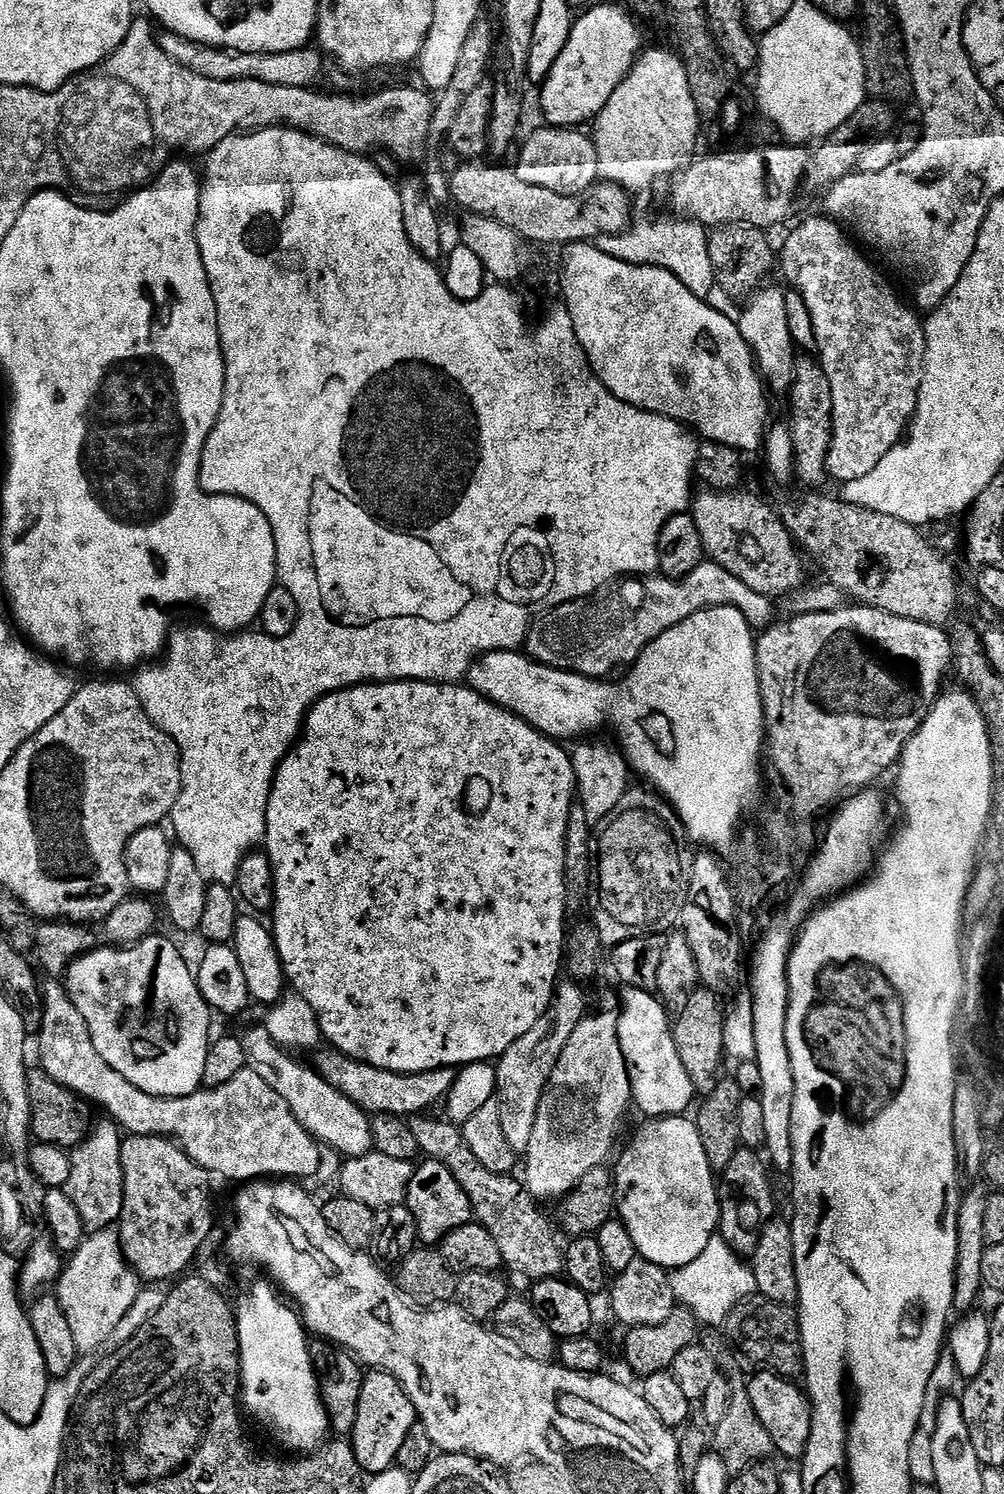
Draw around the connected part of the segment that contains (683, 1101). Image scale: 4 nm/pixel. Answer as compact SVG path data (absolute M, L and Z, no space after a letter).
M632 1004L624 1013L619 1013L616 1022L618 1042L627 1065L627 1087L630 1089L630 1100L631 1103L633 1100L648 1118L678 1116L687 1113L687 1108L692 1104L690 1085L671 1084L668 1081L668 1075L672 1072L672 1063L675 1065L680 1056L673 1040L673 1029L659 1028L656 1025L663 1012L664 1008L660 1004L650 1005L648 1012L643 1012L638 1005Z

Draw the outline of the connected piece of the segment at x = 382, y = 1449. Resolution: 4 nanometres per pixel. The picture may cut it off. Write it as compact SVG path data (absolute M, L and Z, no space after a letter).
M369 1371L360 1383L356 1417L350 1429L352 1453L360 1464L361 1473L375 1474L393 1467L402 1442L417 1422L416 1407L396 1379L388 1372Z

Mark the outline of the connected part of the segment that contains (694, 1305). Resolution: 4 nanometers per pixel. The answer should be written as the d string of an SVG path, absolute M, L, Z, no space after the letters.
M712 1238L698 1258L669 1273L673 1299L688 1309L701 1325L712 1324L716 1327L723 1325L730 1310L757 1293L758 1288L751 1267L740 1266L737 1256L739 1255L729 1249L723 1240Z

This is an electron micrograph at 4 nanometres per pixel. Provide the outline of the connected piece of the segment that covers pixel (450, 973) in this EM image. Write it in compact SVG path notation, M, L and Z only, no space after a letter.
M393 680L391 682L373 682L358 684L355 688L344 688L340 692L330 692L323 696L308 710L302 721L302 731L298 739L284 755L277 766L272 778L272 786L268 789L268 805L264 819L263 851L266 853L272 872L272 940L276 943L274 953L280 960L280 967L284 970L285 981L291 991L308 1004L308 1008L315 1016L320 1026L320 1035L335 1051L357 1060L362 1064L369 1064L378 1070L397 1072L398 1074L414 1074L415 1072L429 1072L439 1068L459 1069L466 1064L482 1064L499 1058L516 1039L522 1037L541 1015L547 1011L550 996L540 989L544 980L544 967L548 964L548 972L552 976L561 974L562 957L565 955L566 928L559 924L564 916L564 839L568 829L568 816L574 807L575 778L572 770L572 757L567 751L563 752L561 745L549 736L543 736L536 728L525 723L524 720L507 712L496 704L489 703L484 697L467 686L461 688L452 682L429 682L427 680Z

